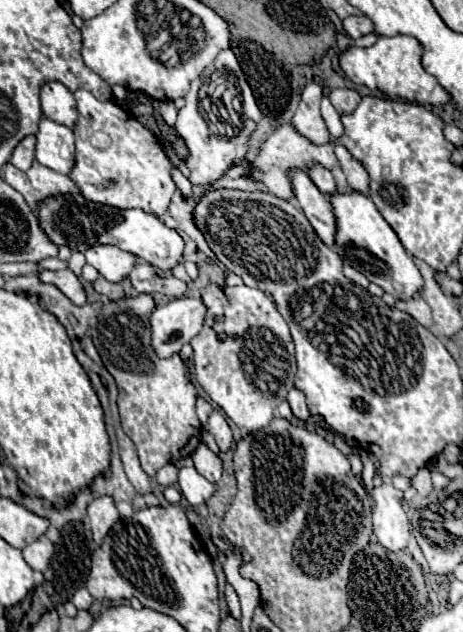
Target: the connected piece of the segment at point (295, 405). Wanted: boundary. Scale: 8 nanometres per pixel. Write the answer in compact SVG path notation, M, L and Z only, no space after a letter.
M291 389L291 391L289 391L289 395L287 395L287 401L289 401L291 411L293 411L293 415L295 415L297 419L303 419L303 421L307 421L307 419L309 419L307 399L305 399L305 395L303 395L301 391Z

